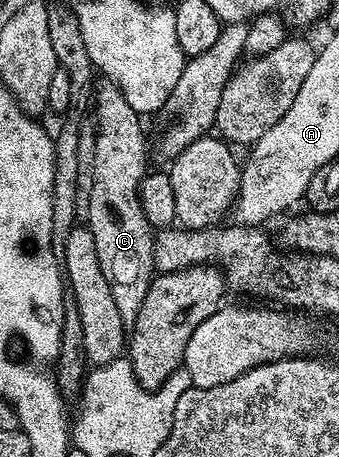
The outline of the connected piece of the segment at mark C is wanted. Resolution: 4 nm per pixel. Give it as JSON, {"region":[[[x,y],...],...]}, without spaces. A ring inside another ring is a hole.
{"region":[[[103,81],[97,87],[96,93],[93,96],[92,103],[92,125],[95,129],[96,136],[96,160],[94,161],[94,183],[92,184],[92,192],[84,202],[84,218],[90,227],[92,237],[96,240],[96,256],[100,259],[100,272],[104,272],[104,280],[108,280],[108,288],[112,290],[112,300],[116,302],[116,308],[120,310],[120,316],[127,324],[132,324],[136,320],[136,316],[140,312],[140,304],[144,304],[144,296],[150,287],[150,280],[154,277],[156,271],[154,269],[154,251],[156,249],[156,230],[151,226],[149,220],[144,216],[144,210],[138,199],[138,188],[142,185],[142,179],[148,173],[146,167],[146,134],[142,131],[143,119],[132,108],[132,104],[128,104],[128,100],[124,100],[124,96],[120,92],[120,88],[116,88],[112,82]]]}

